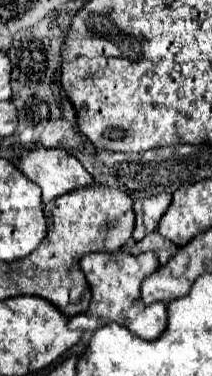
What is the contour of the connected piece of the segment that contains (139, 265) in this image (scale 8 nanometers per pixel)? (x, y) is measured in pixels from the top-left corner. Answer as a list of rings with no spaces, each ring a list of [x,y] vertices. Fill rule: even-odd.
[[[114,251],[114,253],[88,253],[82,257],[80,261],[80,269],[86,275],[86,281],[90,285],[92,291],[92,301],[86,313],[76,315],[74,319],[68,321],[70,329],[82,329],[82,331],[94,331],[106,323],[120,323],[126,329],[130,329],[134,335],[142,337],[142,339],[158,339],[160,333],[166,329],[166,313],[158,313],[156,323],[152,325],[154,319],[152,315],[148,315],[148,311],[144,309],[142,313],[134,311],[140,305],[140,285],[142,281],[154,273],[154,269],[158,269],[158,257],[152,251],[130,255],[124,251]]]

